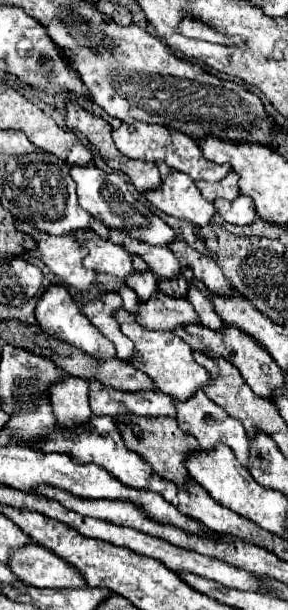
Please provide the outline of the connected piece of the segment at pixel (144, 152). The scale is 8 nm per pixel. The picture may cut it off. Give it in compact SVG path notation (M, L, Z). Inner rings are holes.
M123 123L119 129L113 131L113 141L117 145L117 149L131 159L141 159L141 161L149 161L149 163L167 163L169 167L187 173L193 181L219 181L223 179L231 167L225 165L217 165L209 159L203 157L199 145L195 141L191 141L191 137L183 137L183 133L175 133L175 129L167 129L163 125L149 125L149 123Z

